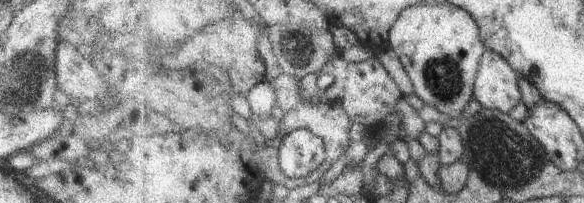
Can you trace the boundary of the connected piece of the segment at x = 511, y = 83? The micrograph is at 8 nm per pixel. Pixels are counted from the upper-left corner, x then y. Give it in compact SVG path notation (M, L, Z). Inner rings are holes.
M488 49L475 83L475 97L486 108L507 114L523 101L521 73L497 51Z

